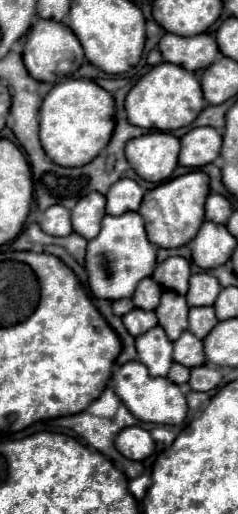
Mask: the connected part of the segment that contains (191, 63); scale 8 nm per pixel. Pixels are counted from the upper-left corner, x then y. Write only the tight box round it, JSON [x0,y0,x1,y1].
[157,32,217,72]

